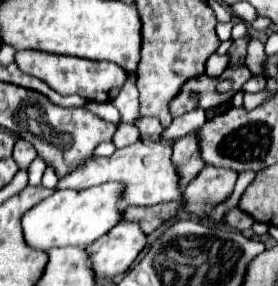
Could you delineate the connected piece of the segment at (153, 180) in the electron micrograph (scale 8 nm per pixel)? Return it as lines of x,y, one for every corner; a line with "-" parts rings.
138,140
122,150
116,150
108,158
90,158
86,164
82,164
74,174
68,174
58,182
58,188
90,188
98,186
104,182
124,182
126,184
126,194
124,194
124,204
134,204
134,206
152,206
160,202
170,202
170,200
180,200
182,198
182,186
180,186
180,176
170,160
172,156
172,144
162,144
154,140

